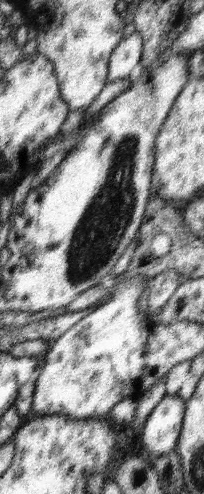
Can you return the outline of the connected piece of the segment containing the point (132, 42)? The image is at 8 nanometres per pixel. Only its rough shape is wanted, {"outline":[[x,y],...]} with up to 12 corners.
{"outline":[[124,38],[108,60],[107,82],[125,79],[141,60],[143,38]]}

